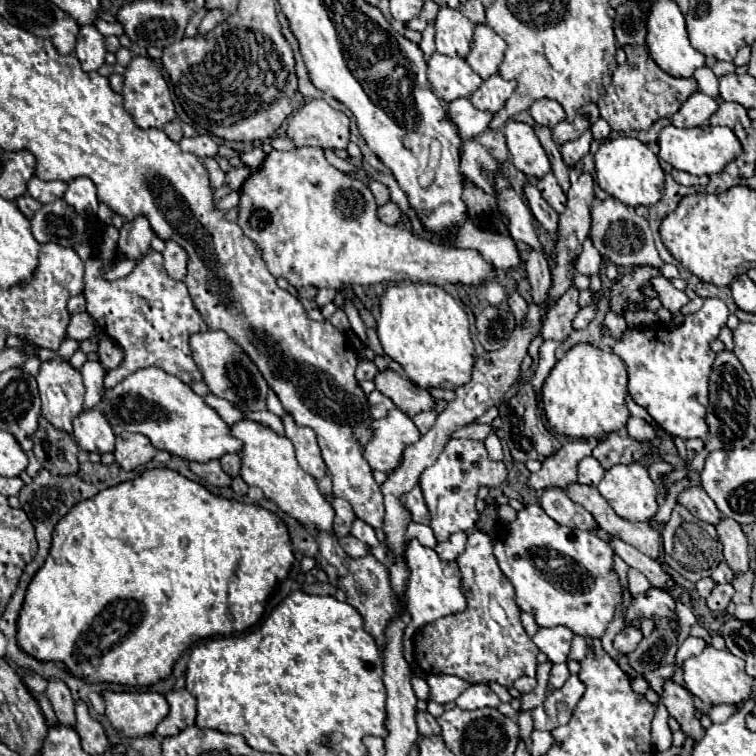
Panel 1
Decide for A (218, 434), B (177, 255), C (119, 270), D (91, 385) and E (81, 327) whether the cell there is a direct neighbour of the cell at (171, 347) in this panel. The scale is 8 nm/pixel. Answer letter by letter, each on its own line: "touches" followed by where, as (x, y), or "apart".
A: touches (149, 367)
B: touches (166, 270)
C: touches (119, 277)
D: touches (103, 380)
E: touches (94, 320)

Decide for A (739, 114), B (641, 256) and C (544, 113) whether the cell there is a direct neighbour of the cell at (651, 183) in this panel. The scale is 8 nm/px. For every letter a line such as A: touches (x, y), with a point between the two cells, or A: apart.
A: apart
B: touches (621, 201)
C: apart

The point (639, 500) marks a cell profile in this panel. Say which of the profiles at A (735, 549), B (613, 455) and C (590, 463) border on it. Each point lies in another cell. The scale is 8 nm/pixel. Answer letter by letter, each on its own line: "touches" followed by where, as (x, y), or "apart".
A: apart
B: touches (623, 464)
C: touches (601, 479)

